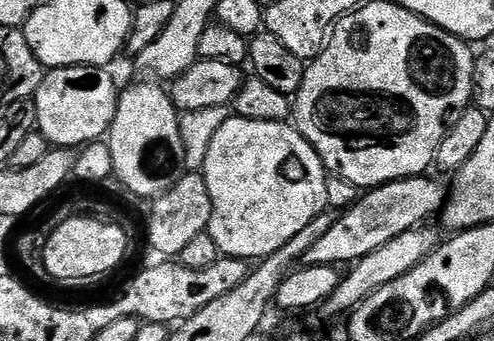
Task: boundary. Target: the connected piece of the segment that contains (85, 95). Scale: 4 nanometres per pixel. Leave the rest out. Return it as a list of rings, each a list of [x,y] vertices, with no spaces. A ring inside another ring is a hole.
[[[66,66],[44,73],[33,105],[38,133],[47,143],[55,148],[82,148],[100,141],[110,131],[121,93],[111,72],[102,66]]]

